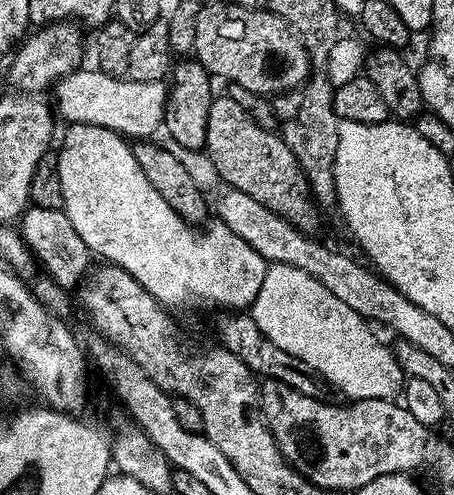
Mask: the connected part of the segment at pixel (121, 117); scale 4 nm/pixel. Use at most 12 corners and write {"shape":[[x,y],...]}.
{"shape":[[78,67],[54,86],[65,122],[161,132],[169,86]]}

